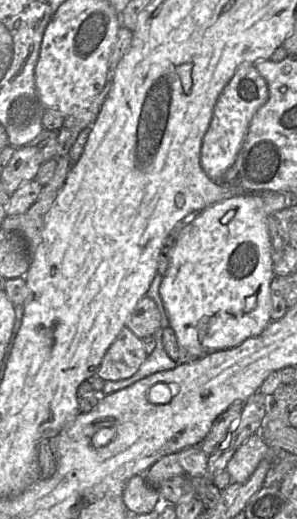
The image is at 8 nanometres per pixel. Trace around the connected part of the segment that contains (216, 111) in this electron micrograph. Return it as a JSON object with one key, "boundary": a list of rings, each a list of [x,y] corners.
{"boundary":[[[249,62],[240,64],[218,94],[202,138],[201,166],[209,178],[223,181],[224,175],[236,160],[251,120],[268,98],[268,84],[255,68],[255,64]]]}

